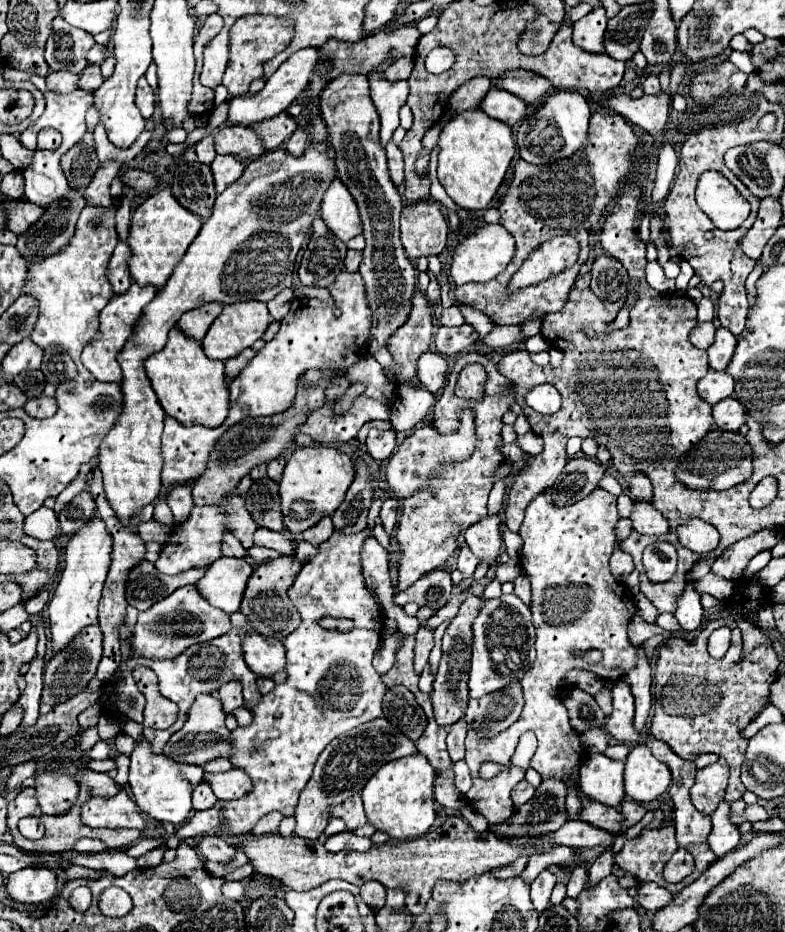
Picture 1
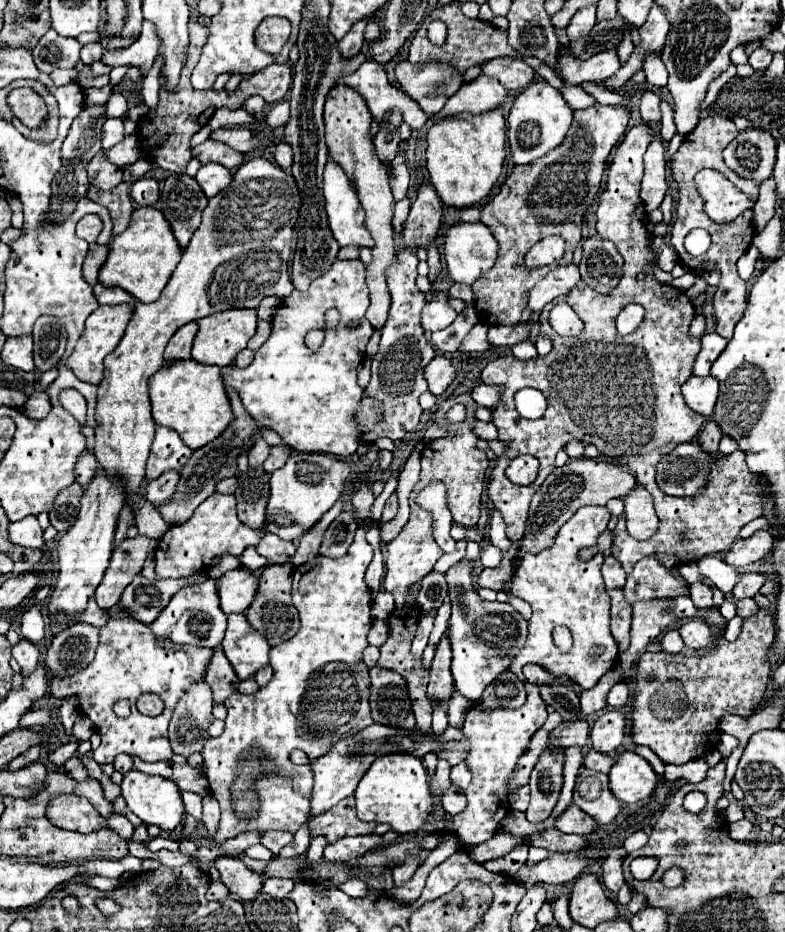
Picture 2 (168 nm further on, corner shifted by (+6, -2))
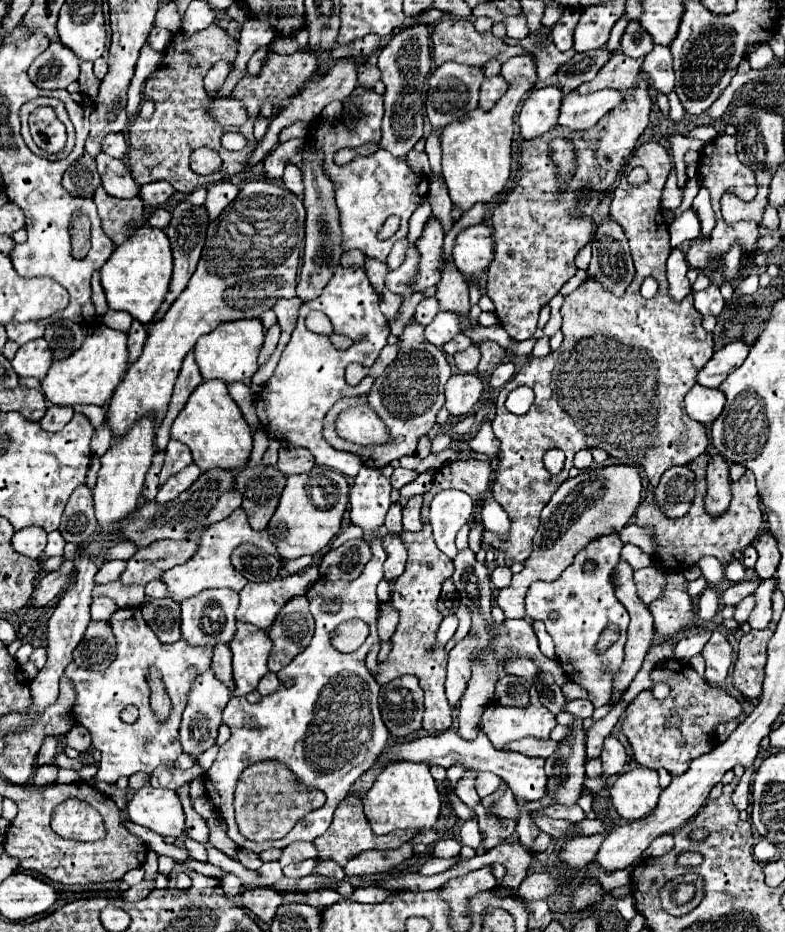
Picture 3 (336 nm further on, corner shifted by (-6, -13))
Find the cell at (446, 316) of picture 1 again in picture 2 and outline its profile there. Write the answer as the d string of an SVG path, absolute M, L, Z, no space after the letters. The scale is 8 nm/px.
M440 292L426 304L426 308L422 310L422 326L424 326L424 330L428 330L428 332L444 330L456 320L458 314L446 304L446 300L448 300L448 294Z

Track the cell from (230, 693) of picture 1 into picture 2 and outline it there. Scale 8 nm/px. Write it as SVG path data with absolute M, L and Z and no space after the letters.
M220 646L216 648L216 652L212 656L212 662L208 666L208 672L206 672L206 678L204 680L212 688L214 702L216 704L224 704L224 700L230 694L234 694L236 688L238 688L238 682L240 680L238 680L236 672L234 672L232 664L226 660L226 656L224 656L224 652L222 652Z

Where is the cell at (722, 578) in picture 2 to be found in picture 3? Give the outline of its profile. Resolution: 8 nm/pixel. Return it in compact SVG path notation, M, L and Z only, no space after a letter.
M702 557L702 559L698 561L698 567L700 567L700 571L704 573L708 585L718 587L718 585L724 581L724 565L722 565L718 559L714 559L714 557L706 557L706 559L704 559L704 557Z

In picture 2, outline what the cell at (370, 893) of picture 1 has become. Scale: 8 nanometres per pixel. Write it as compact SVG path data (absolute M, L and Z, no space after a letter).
M354 878L354 880L348 880L346 884L340 884L340 888L342 888L348 896L364 896L366 890L368 890L366 882L360 880L360 878Z

